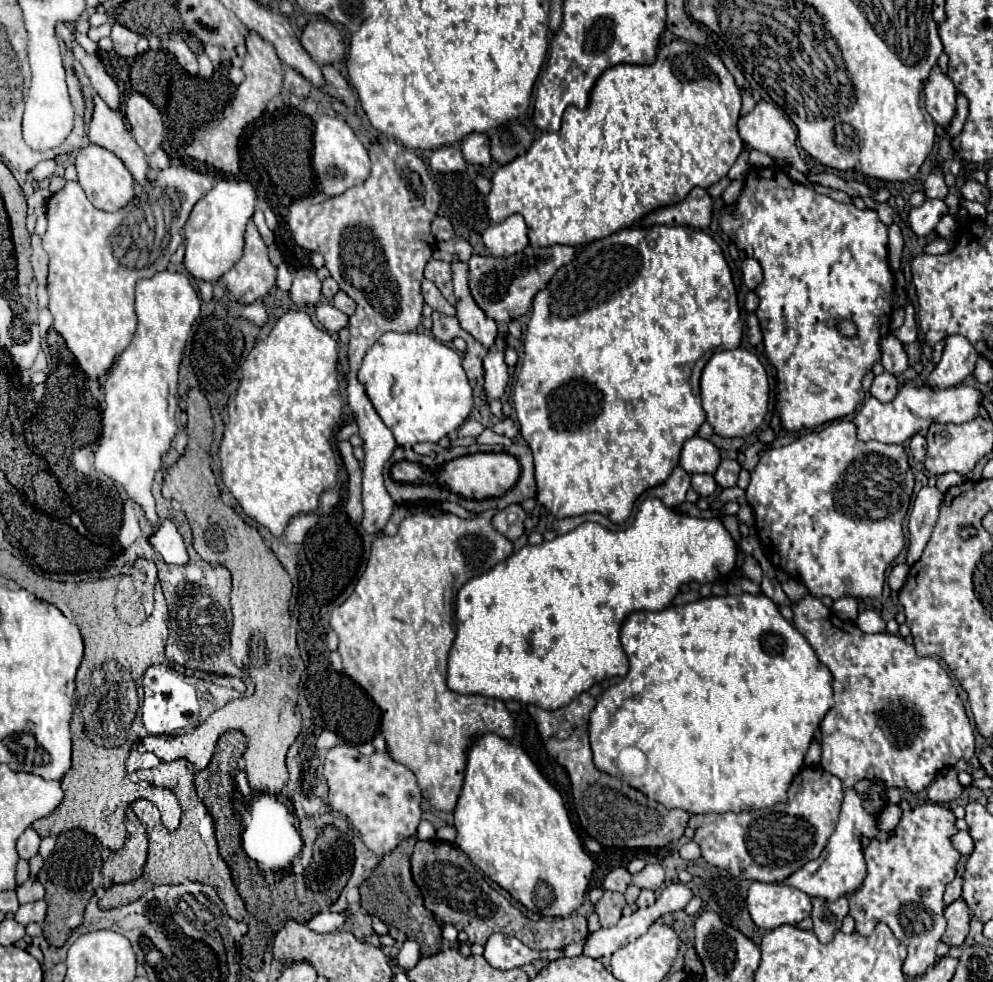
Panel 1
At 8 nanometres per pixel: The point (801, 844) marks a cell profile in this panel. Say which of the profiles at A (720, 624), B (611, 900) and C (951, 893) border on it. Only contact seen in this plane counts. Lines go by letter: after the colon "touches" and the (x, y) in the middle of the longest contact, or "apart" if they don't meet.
A: touches (753, 809)
B: apart
C: apart

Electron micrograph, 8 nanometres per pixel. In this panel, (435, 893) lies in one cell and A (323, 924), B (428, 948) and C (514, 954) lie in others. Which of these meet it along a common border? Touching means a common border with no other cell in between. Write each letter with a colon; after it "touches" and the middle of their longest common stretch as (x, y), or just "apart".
A: apart
B: touches (418, 886)
C: touches (521, 942)

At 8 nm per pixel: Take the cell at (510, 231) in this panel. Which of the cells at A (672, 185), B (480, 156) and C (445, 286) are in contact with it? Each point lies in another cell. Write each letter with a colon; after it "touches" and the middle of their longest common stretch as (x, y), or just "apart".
A: touches (524, 223)
B: apart
C: apart

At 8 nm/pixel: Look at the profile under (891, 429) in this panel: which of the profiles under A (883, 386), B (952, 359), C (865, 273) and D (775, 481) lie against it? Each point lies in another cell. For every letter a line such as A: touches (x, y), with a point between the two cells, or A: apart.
A: touches (884, 401)
B: touches (945, 387)
C: touches (860, 406)
D: touches (872, 440)

